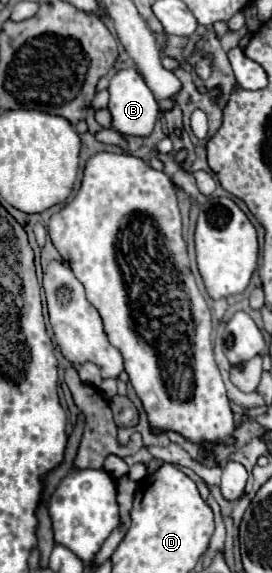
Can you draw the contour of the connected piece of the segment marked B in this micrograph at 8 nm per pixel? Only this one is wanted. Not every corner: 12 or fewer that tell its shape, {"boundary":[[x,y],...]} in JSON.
{"boundary":[[135,68],[109,82],[111,128],[151,136],[159,114]]}

